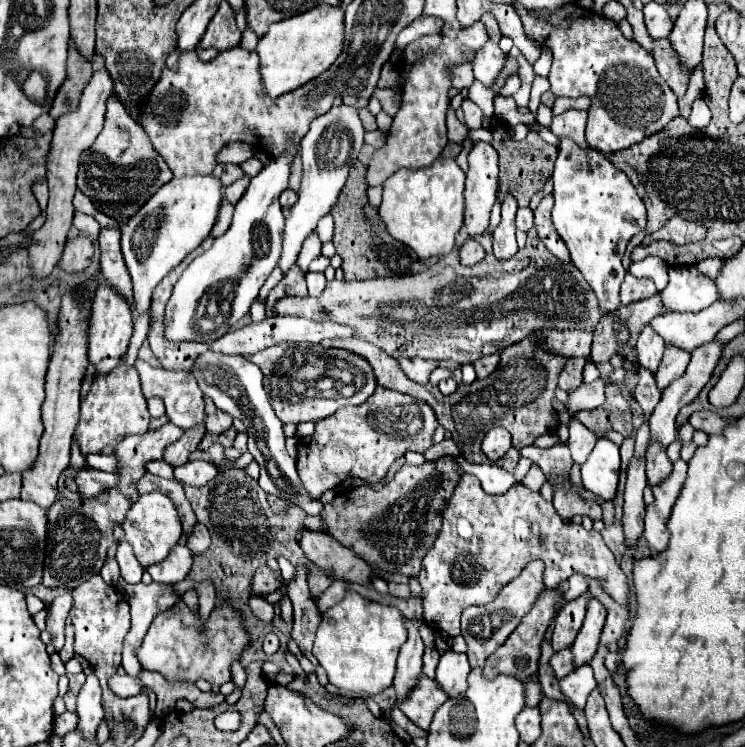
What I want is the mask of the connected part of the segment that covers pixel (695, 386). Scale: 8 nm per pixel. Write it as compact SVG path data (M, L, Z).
M712 340L712 342L700 346L700 348L696 348L696 350L692 352L692 360L690 360L686 372L684 372L678 380L674 380L674 382L662 392L662 398L660 398L658 406L654 408L650 420L648 420L648 424L650 424L650 442L648 442L648 444L658 442L660 446L670 446L670 444L676 440L676 416L678 416L680 408L686 406L686 404L690 404L690 402L700 394L700 390L706 386L706 382L710 380L712 370L714 370L714 366L716 366L718 358L720 358L720 350L722 350L722 344Z

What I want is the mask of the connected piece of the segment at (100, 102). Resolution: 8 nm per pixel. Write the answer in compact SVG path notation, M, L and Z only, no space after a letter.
M102 66L100 70L96 70L88 82L88 86L84 88L78 108L60 116L56 122L56 130L52 136L52 150L48 154L48 186L50 186L50 202L48 202L48 210L46 210L46 222L40 230L34 232L32 236L32 244L30 244L30 264L36 270L36 276L44 278L52 272L52 268L56 266L56 262L62 256L64 250L64 242L66 242L66 234L72 226L72 218L74 218L74 206L72 206L72 198L76 192L76 178L78 178L78 168L80 168L80 156L84 154L84 150L88 150L92 146L92 142L96 140L96 136L100 134L100 130L104 128L104 114L106 114L106 102L108 98L116 96L114 92L114 82L106 70L106 66Z

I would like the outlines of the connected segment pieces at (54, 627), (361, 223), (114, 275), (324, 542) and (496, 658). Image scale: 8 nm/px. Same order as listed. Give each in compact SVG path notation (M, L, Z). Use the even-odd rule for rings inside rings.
M66 592L56 596L48 610L46 630L52 634L52 644L56 646L56 652L64 646L64 624L66 624L70 608L72 608L72 594Z
M362 162L352 164L348 182L346 182L344 190L340 192L336 206L332 208L332 216L334 216L334 224L336 224L334 246L342 258L344 278L348 282L352 282L352 280L366 280L366 278L374 278L374 276L424 272L428 266L432 266L436 262L436 258L420 260L420 256L412 248L408 248L406 244L398 242L396 238L392 238L388 234L388 230L386 230L386 226L378 214L378 208L372 208L368 204L366 170L368 168Z
M102 228L98 236L98 246L100 246L100 268L104 278L108 278L108 282L112 282L116 290L124 292L126 298L130 298L132 302L132 280L120 252L120 232Z
M304 528L300 548L312 564L324 566L326 570L334 570L336 578L344 578L348 582L358 584L370 584L370 566L350 548L342 546L336 538Z
M546 588L538 600L534 602L532 610L522 618L522 622L518 624L518 628L508 636L508 640L486 660L484 666L484 674L486 678L496 676L498 672L504 674L512 674L512 676L520 676L520 680L528 680L536 670L538 670L538 660L540 660L540 650L542 650L542 640L546 636L546 630L550 628L552 618L558 614L560 606L564 604L564 594L558 588ZM560 598L560 604L558 604Z

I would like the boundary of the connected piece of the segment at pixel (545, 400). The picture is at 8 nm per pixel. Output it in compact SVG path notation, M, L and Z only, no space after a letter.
M530 334L522 342L500 350L500 364L488 378L476 380L470 386L458 386L458 390L452 396L440 394L440 390L432 388L430 384L412 382L400 370L398 362L392 356L388 356L384 350L380 350L378 346L374 346L370 342L364 342L364 354L362 356L372 366L378 386L390 388L396 392L404 392L404 394L410 394L410 396L420 398L420 400L426 400L432 406L438 422L452 434L452 440L458 442L458 448L464 448L462 458L470 464L490 462L482 454L480 442L482 442L484 434L494 426L502 426L512 434L514 448L528 446L538 436L558 430L558 422L556 422L558 418L556 418L556 410L554 410L552 402L556 400L554 392L558 386L560 372L564 370L564 364L568 362L568 358L554 354L554 352L546 352L540 346L538 334Z

